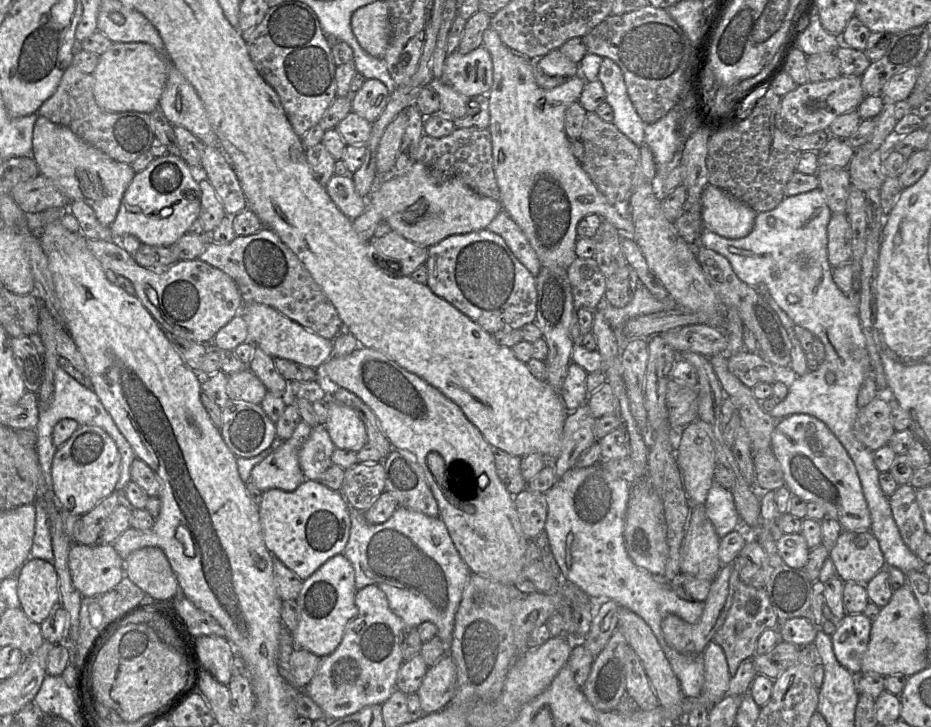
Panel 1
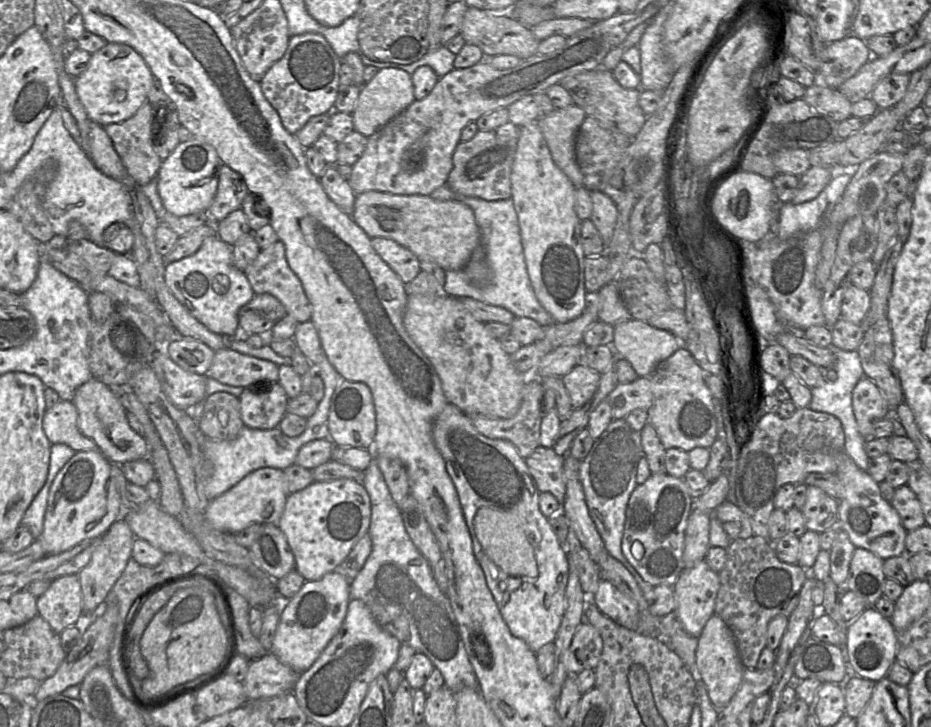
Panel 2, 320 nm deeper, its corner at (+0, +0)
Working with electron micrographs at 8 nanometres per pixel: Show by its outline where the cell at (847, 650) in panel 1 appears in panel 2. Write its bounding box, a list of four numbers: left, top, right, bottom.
[845,607,897,682]

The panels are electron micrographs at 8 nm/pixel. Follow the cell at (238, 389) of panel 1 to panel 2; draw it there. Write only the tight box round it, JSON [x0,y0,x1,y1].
[207,347,279,388]

